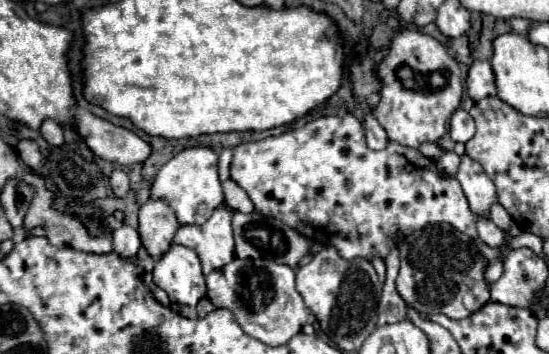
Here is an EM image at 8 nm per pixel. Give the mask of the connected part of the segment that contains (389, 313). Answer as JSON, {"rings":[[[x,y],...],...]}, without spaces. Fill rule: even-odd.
{"rings":[[[398,249],[390,251],[390,255],[386,259],[386,267],[388,267],[388,273],[386,273],[384,289],[382,289],[382,299],[380,299],[380,305],[378,305],[378,325],[402,321],[402,319],[406,319],[406,313],[408,313],[408,307],[402,301],[402,297],[398,295],[396,285],[394,285],[396,275],[398,275],[398,267],[400,267]]]}

